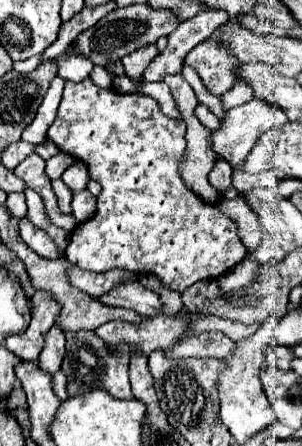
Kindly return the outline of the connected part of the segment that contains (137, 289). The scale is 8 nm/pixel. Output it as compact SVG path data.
M139 281L123 283L119 289L103 295L99 301L105 305L135 309L137 313L143 313L147 317L163 315L163 301L161 301L159 293L143 287Z

